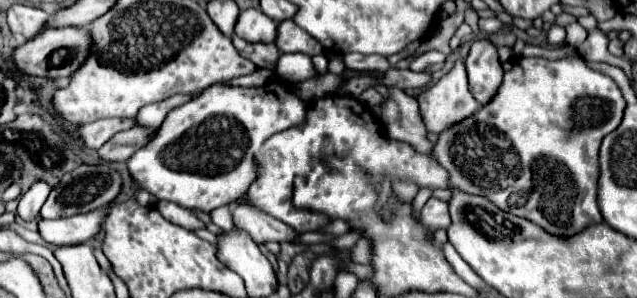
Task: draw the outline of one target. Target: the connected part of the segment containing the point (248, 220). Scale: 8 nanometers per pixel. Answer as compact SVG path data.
M239 199L233 211L233 221L237 227L249 231L257 245L265 245L269 241L293 243L299 237L293 227L285 225L283 221L277 221L275 217L269 217L267 213L251 209L251 205L247 205L243 199Z

